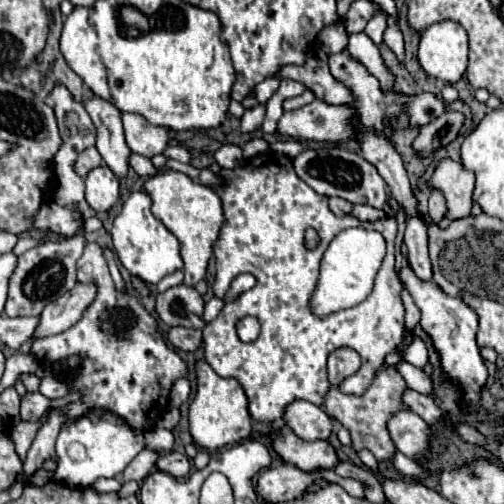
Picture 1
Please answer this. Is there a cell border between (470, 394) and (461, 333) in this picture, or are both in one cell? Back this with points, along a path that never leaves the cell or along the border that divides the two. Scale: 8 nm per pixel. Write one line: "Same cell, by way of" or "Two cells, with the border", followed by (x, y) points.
Same cell, by way of (465, 364)

